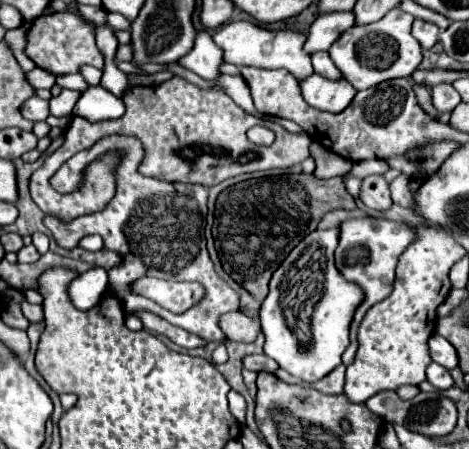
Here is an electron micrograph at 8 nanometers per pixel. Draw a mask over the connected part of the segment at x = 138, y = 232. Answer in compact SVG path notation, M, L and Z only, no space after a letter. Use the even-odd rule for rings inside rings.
M105 136L97 140L91 148L77 152L73 158L69 158L49 180L53 190L61 194L73 192L83 176L83 168L89 164L89 160L99 158L101 154L109 150L123 150L125 158L119 166L119 180L117 180L117 192L113 200L101 210L93 212L87 216L79 216L67 224L57 222L55 218L45 220L47 228L53 232L55 240L63 248L75 248L77 242L87 236L87 234L99 234L105 242L105 248L115 250L121 254L121 266L109 270L109 284L115 288L117 298L121 300L125 310L151 310L165 318L167 322L201 336L203 340L211 342L225 342L225 334L219 328L219 318L227 312L239 310L239 296L235 290L231 290L213 270L213 262L209 260L207 248L205 248L205 216L207 216L207 188L203 186L189 186L189 184L169 184L161 182L155 178L147 178L143 174L137 174L139 164L143 162L145 150L141 140L135 136ZM143 276L153 276L153 278L163 278L163 280L187 280L187 282L197 282L205 288L205 296L189 308L183 314L173 314L159 306L157 302L139 296L131 290L133 282L143 278Z

